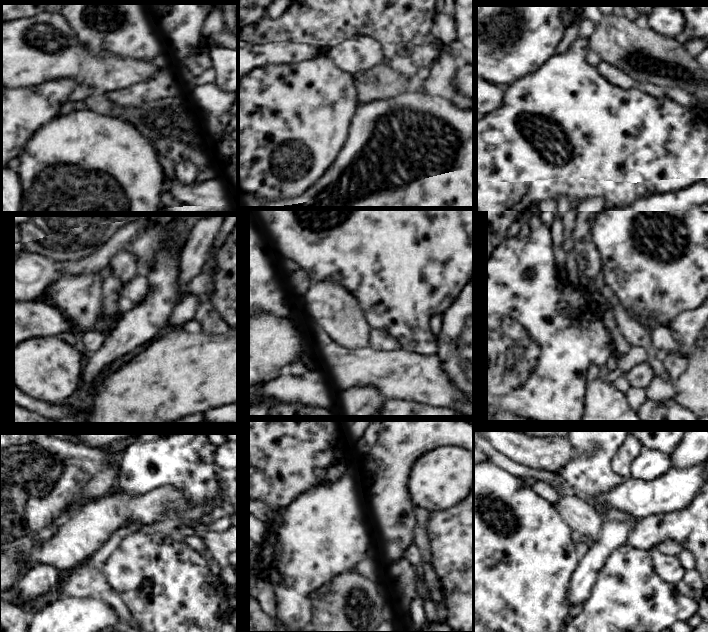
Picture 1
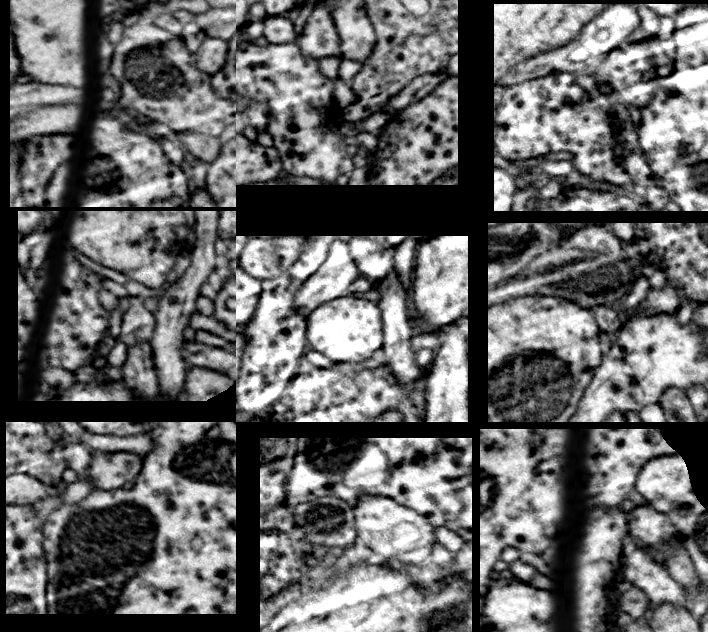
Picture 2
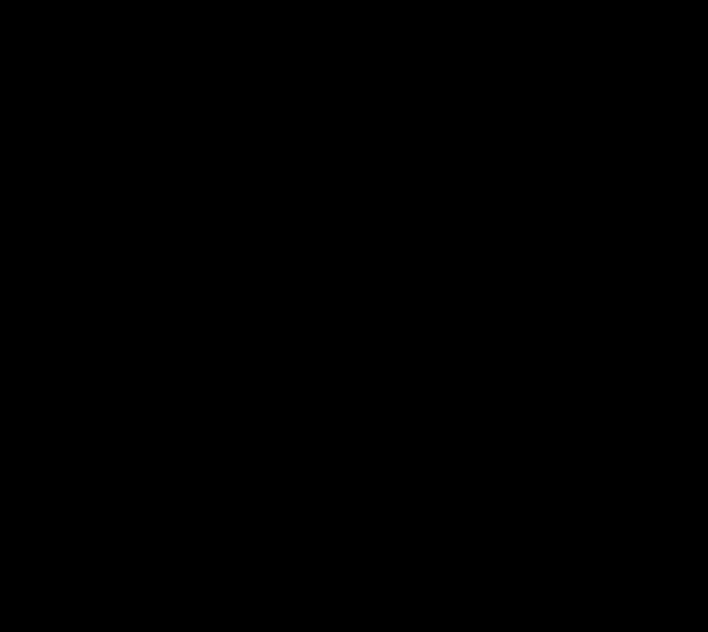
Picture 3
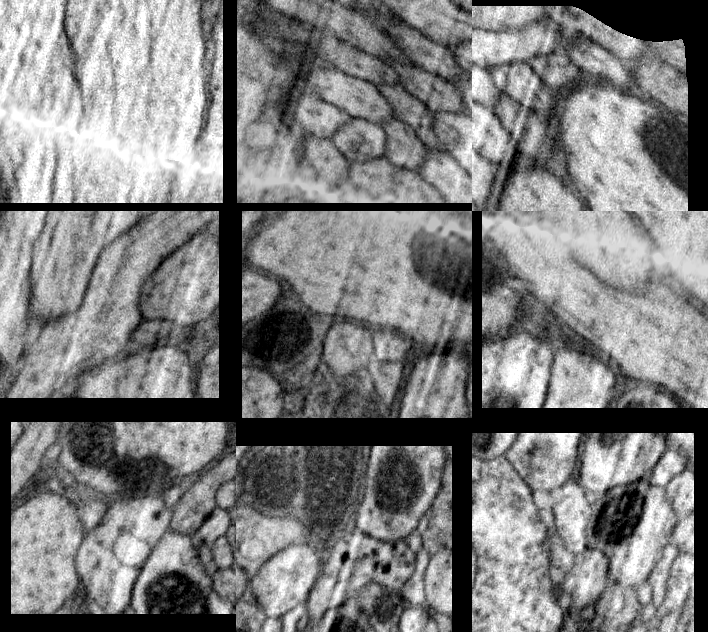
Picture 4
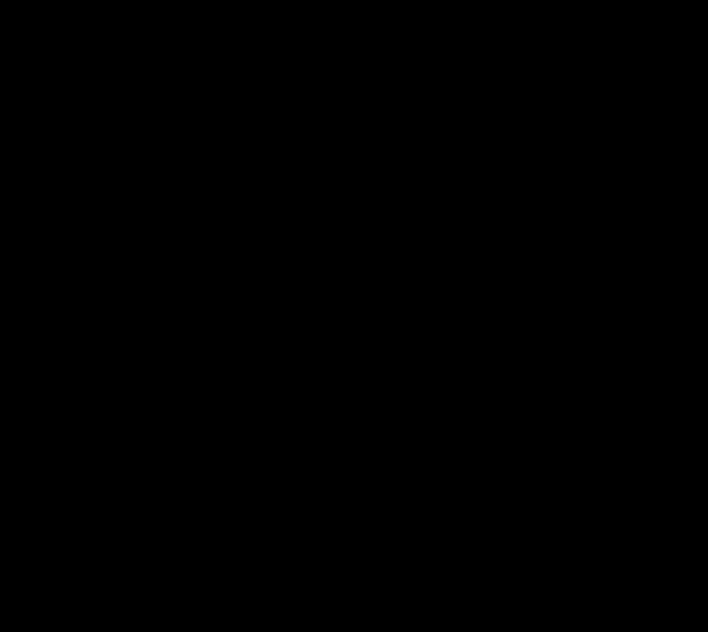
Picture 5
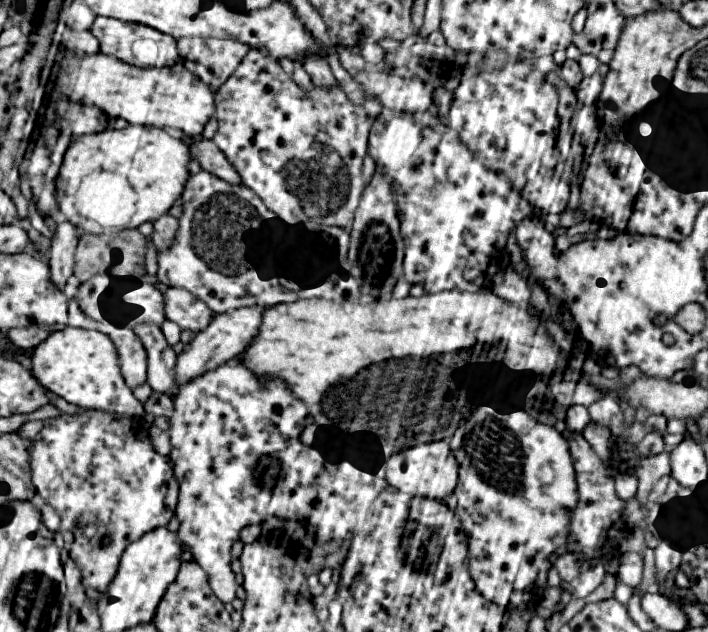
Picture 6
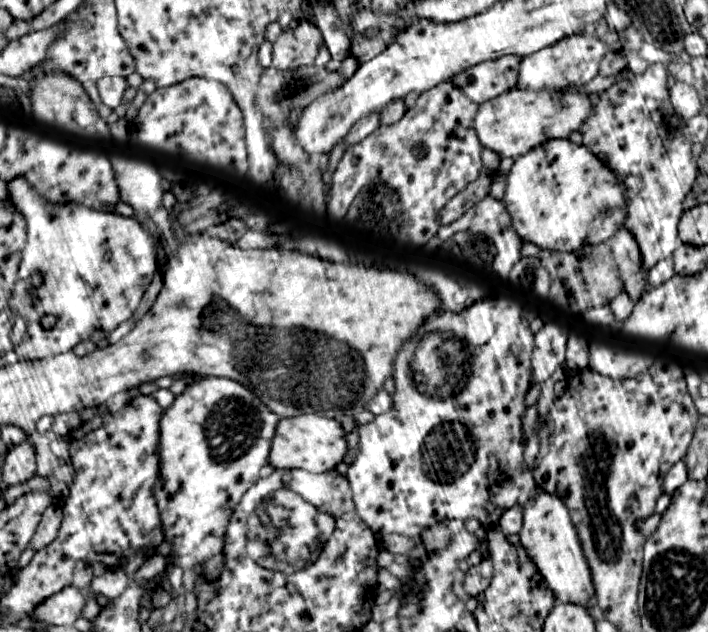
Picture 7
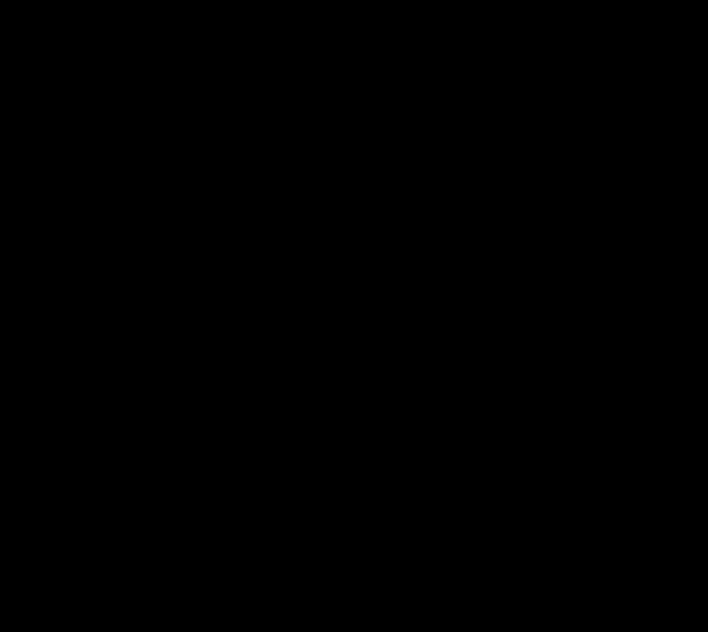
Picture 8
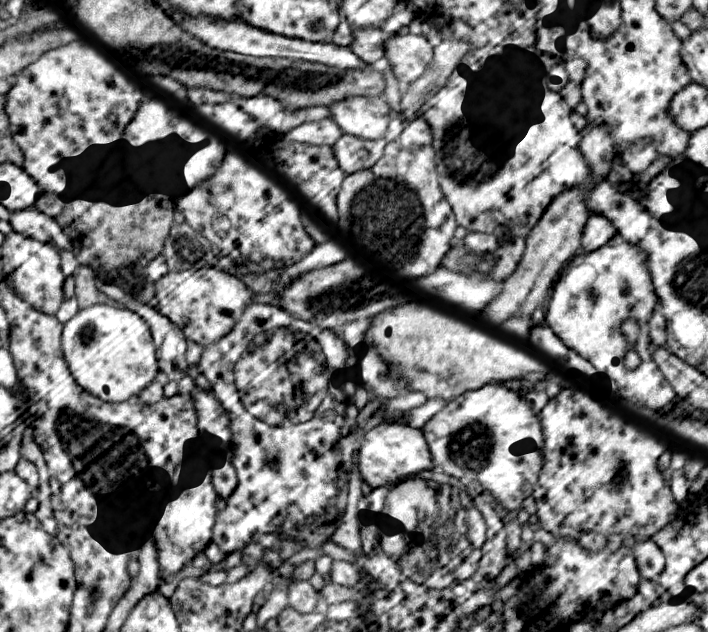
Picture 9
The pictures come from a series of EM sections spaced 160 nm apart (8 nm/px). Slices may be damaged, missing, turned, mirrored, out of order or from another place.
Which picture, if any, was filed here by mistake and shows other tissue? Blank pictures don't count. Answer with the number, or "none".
4

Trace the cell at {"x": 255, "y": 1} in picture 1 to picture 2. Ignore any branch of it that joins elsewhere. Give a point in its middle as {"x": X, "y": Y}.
{"x": 321, "y": 39}

